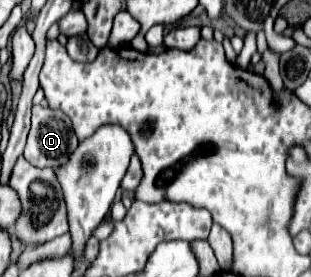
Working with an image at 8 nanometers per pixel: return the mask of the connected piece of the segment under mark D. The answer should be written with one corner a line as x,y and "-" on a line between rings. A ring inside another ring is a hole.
32,107
32,125
24,147
24,157
34,167
64,165
68,155
76,149
78,139
70,119
56,109

